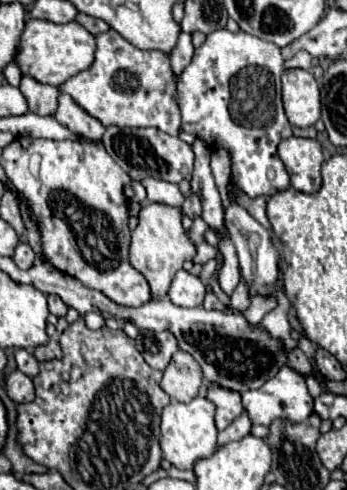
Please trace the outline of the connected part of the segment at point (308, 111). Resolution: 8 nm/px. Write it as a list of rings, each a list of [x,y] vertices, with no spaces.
[[[286,70],[282,74],[282,102],[292,126],[314,126],[320,118],[320,90],[308,70]]]

